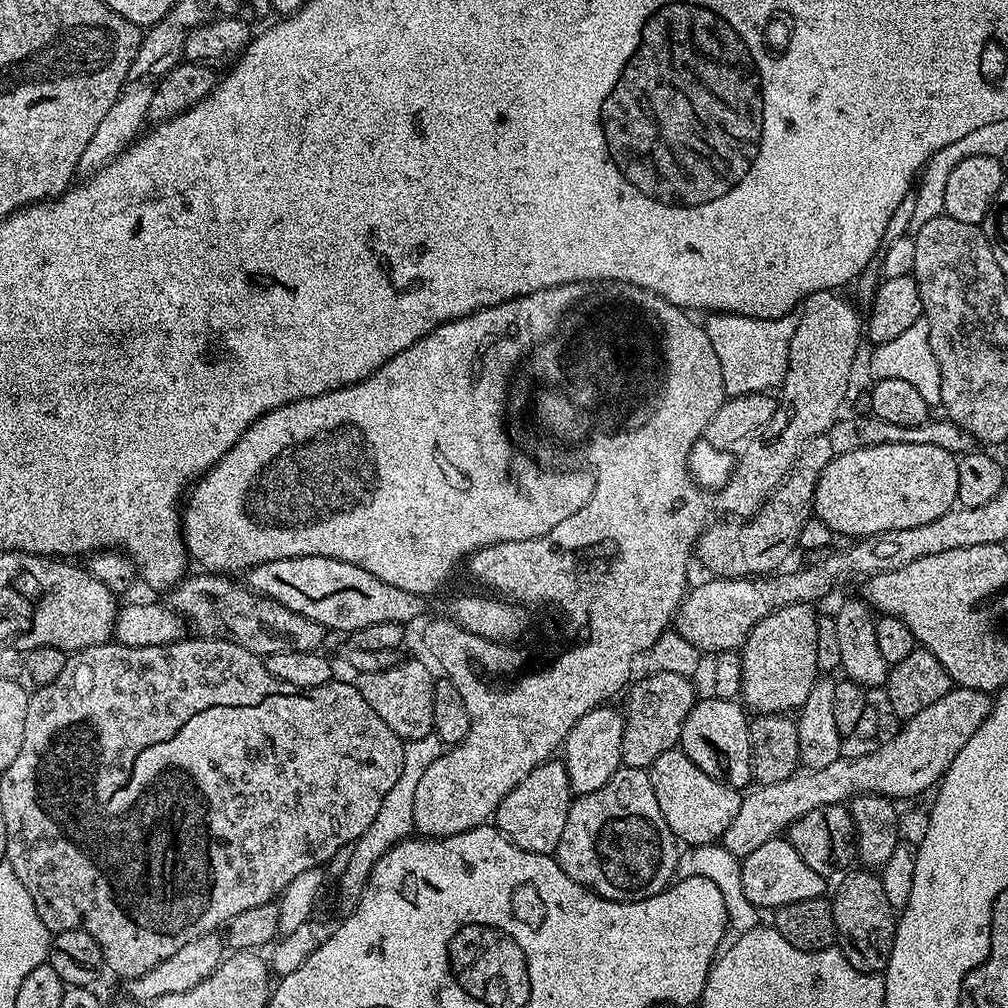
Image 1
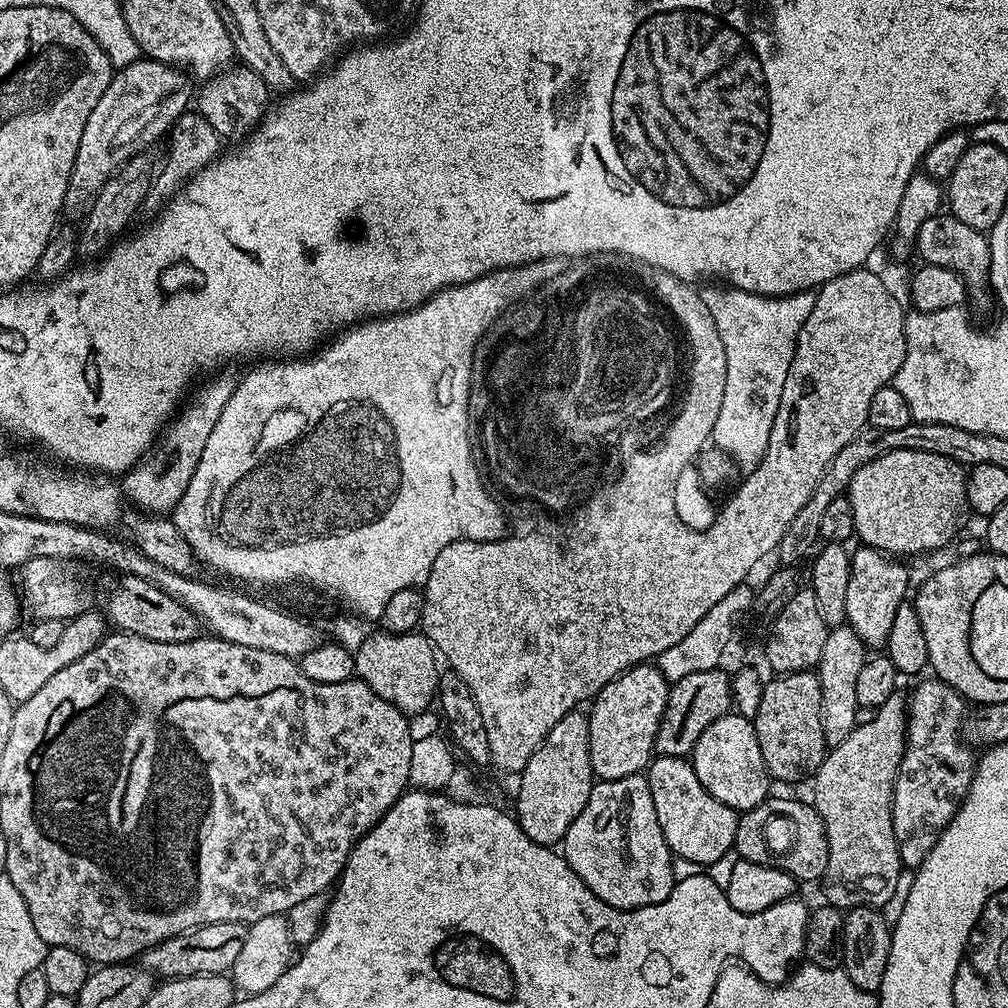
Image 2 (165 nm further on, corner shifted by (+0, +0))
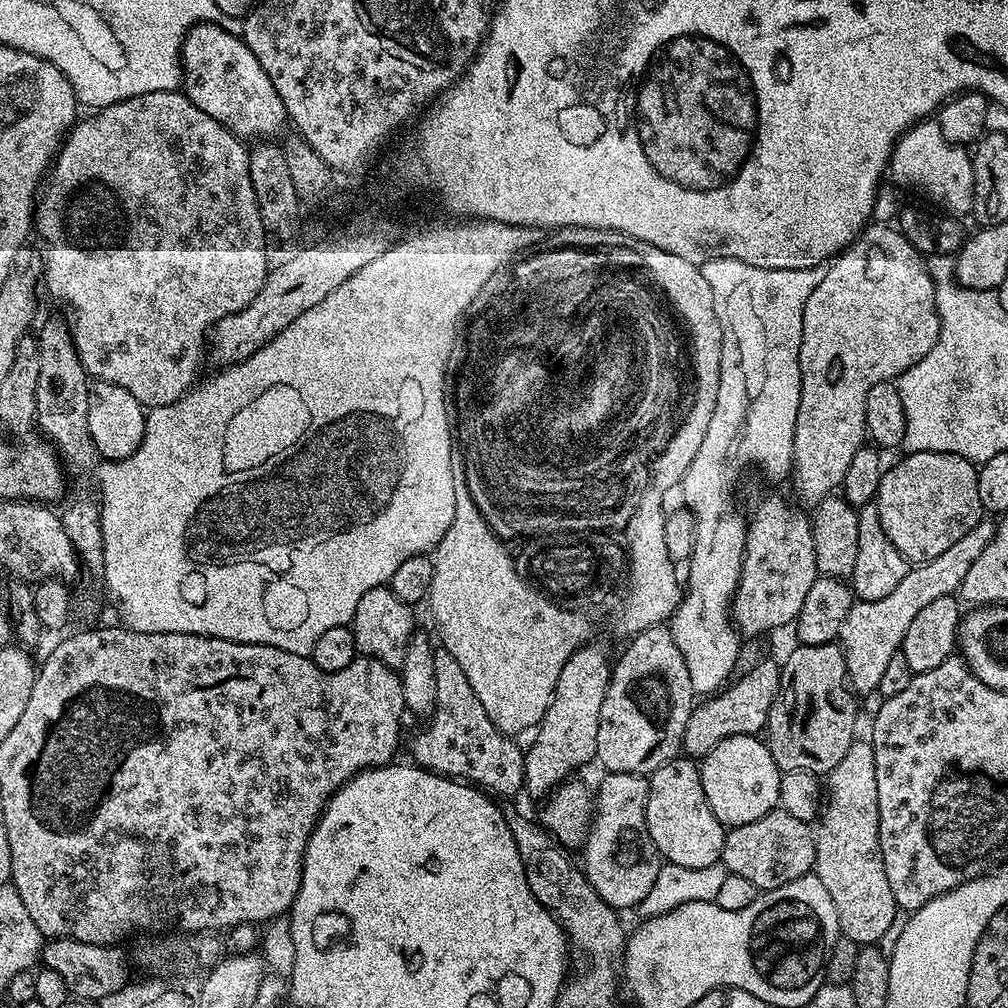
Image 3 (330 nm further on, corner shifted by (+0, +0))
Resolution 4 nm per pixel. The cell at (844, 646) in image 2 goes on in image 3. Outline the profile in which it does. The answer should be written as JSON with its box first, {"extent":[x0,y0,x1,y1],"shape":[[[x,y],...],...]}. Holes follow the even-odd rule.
{"extent":[838,518,997,697],"shape":[[[982,518],[958,542],[945,550],[941,556],[925,564],[909,567],[906,578],[898,582],[898,586],[886,598],[877,600],[856,600],[850,614],[846,614],[846,622],[842,622],[842,630],[838,637],[844,649],[848,683],[853,693],[861,697],[871,696],[877,691],[882,682],[882,674],[890,658],[900,651],[900,643],[906,634],[910,622],[922,611],[922,606],[934,602],[934,598],[953,595],[959,589],[961,582],[966,578],[966,570],[974,566],[975,560],[986,550],[990,538],[994,538],[997,521],[992,518]]]}

